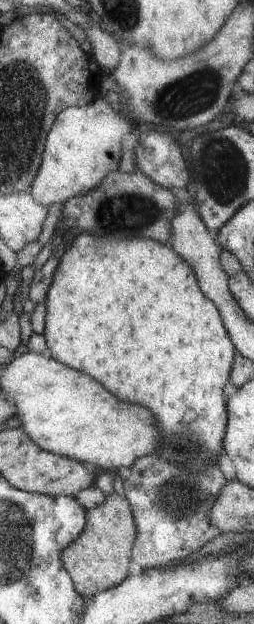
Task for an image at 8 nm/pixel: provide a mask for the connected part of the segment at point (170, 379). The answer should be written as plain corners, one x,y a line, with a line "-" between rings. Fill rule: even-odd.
82,233
74,238
72,245
68,246
66,255
62,257
45,305
47,306
47,317
44,335
49,346
48,354
68,367
98,379
102,385
106,385
106,389
114,391
114,395
118,395
120,399
136,401
144,407
150,407
150,411
154,411
154,415
158,415
158,427
162,431
162,443
156,451
158,457
166,457
170,461
178,463
180,470
195,475
200,475
202,473
200,469
214,463
216,455
220,453
224,444
222,435
225,435
226,409
224,409
222,387
228,381
232,357
235,357
234,347
229,339
229,333
226,333
225,325
222,325
224,321
220,321
221,315
217,311
216,305
201,292
200,285
197,284
196,273
190,269
189,265
186,265
169,244
160,244
152,239
126,239
122,243
110,243
110,238
106,236
98,237
92,233

